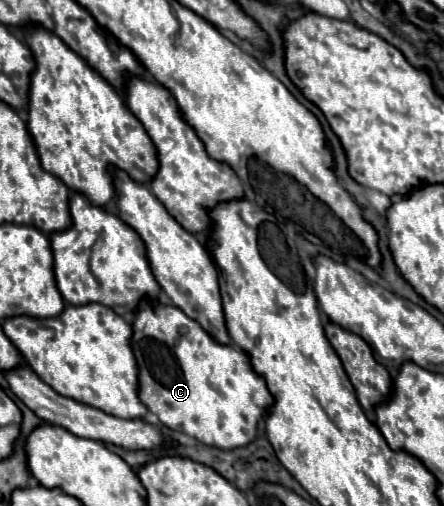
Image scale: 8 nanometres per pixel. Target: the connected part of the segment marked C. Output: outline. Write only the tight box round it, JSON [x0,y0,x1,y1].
[132,301,272,449]

